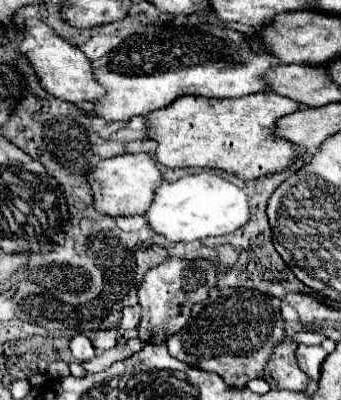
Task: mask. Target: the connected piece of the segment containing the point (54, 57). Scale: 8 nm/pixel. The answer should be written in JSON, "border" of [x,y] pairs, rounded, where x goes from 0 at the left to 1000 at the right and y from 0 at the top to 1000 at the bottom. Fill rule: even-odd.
{"border":[[[82,48],[76,53],[76,73],[70,73],[70,108],[59,118],[65,133],[82,138],[106,188],[123,203],[123,218],[158,238],[176,243],[182,253],[205,253],[205,258],[240,258],[240,253],[287,253],[299,248],[311,233],[299,228],[299,218],[287,213],[287,203],[276,203],[276,178],[270,178],[270,158],[264,148],[235,128],[229,113],[194,103],[188,93],[176,93],[158,73],[147,73],[135,58],[123,58],[117,48]]]}

